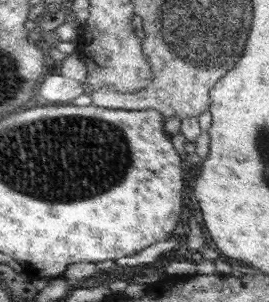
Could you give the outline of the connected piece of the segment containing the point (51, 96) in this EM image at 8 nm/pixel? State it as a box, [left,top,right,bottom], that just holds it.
[38,73,88,104]

